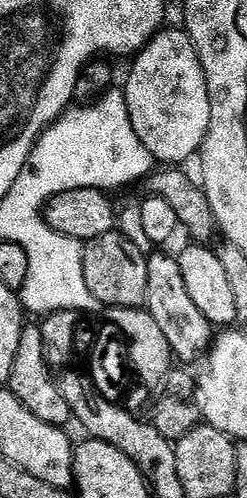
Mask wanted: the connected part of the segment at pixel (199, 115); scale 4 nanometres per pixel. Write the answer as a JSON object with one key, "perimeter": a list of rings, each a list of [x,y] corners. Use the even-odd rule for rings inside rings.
{"perimeter":[[[169,29],[158,32],[132,59],[133,67],[123,85],[123,93],[127,100],[127,112],[131,116],[131,128],[135,128],[135,136],[143,140],[143,148],[151,152],[154,163],[185,164],[181,162],[187,161],[192,154],[194,157],[209,135],[211,96],[207,92],[207,80],[195,44],[184,29]]]}

